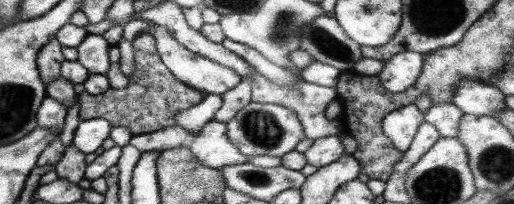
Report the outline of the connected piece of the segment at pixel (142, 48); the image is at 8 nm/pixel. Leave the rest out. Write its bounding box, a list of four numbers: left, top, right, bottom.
[79,32,206,135]

